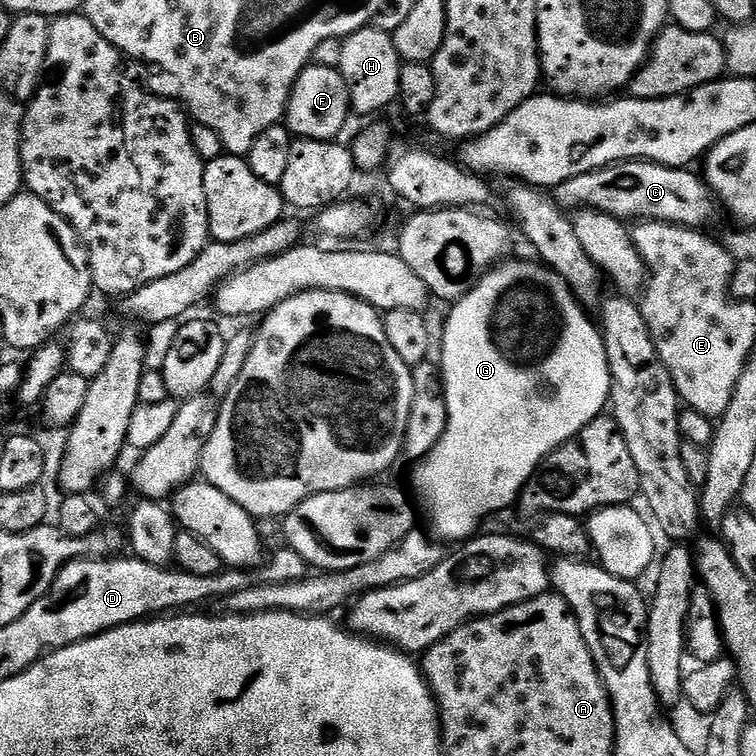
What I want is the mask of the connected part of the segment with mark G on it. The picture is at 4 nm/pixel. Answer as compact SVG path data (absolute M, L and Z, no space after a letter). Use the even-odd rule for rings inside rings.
M505 259L497 264L492 271L485 272L480 277L480 281L462 299L451 305L452 313L449 314L448 321L444 324L444 345L441 348L439 345L438 348L438 356L440 352L438 367L442 373L443 397L448 407L448 425L440 441L432 447L432 456L436 458L440 456L440 465L437 468L430 469L428 476L424 476L420 466L413 467L416 469L412 472L412 488L416 491L417 496L415 496L415 499L418 504L418 499L420 499L420 504L424 507L425 514L428 515L428 524L432 527L433 533L431 532L431 535L440 542L447 541L448 532L455 530L456 523L469 523L469 529L464 528L460 532L461 541L467 542L473 539L474 534L481 531L479 522L472 520L472 516L478 515L479 512L485 512L486 515L492 516L495 512L510 507L511 504L513 507L519 501L520 493L523 492L524 487L529 480L535 477L538 469L547 461L548 457L556 449L561 448L566 441L577 436L587 424L601 415L610 404L612 375L608 369L608 352L604 348L601 329L597 327L594 320L592 322L591 318L588 317L591 315L586 311L584 305L576 299L576 295L570 290L568 283L555 270L543 262L537 262L535 259L532 259L533 261L512 259ZM448 472L450 475L456 476L456 480L450 481L449 484Z

